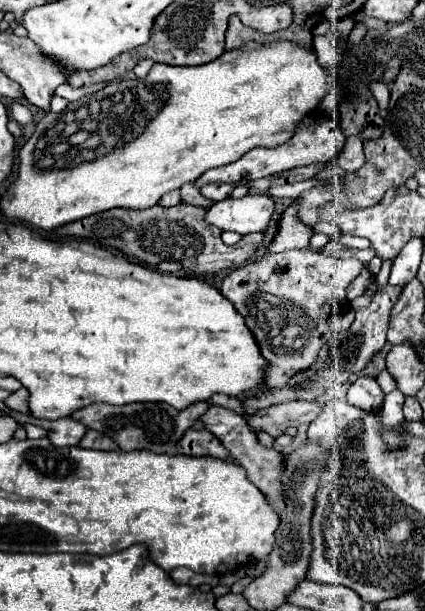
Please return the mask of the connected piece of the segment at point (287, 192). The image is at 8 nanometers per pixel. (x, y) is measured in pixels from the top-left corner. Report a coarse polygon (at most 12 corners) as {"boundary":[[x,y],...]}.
{"boundary":[[317,180],[271,186],[267,194],[273,198],[293,198],[303,190],[317,186]]}

